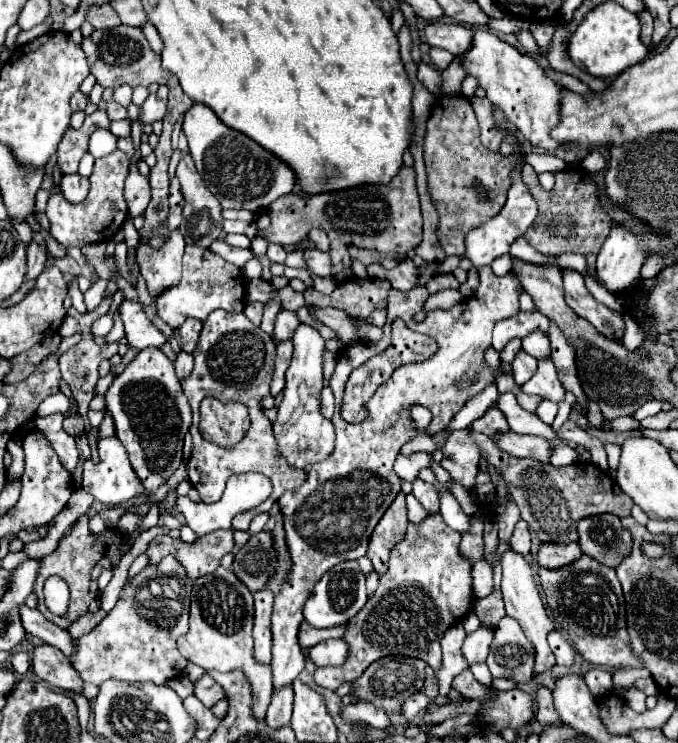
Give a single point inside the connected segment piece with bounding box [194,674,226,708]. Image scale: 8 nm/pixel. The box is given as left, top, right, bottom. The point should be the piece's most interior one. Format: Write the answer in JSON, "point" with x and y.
{"point":[207,690]}

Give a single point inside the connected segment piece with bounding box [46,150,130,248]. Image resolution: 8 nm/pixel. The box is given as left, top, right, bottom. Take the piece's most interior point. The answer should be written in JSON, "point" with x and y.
{"point":[101,214]}

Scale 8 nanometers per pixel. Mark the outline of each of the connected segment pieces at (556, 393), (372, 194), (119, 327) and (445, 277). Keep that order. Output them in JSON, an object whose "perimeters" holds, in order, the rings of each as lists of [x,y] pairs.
{"perimeters":[[[[542,358],[538,360],[538,370],[536,374],[528,380],[528,384],[522,386],[522,390],[526,394],[536,394],[544,400],[552,400],[552,402],[560,402],[564,396],[564,388],[558,380],[558,374],[554,370],[554,364],[550,362],[550,358]]],[[[402,168],[400,174],[392,180],[392,184],[386,186],[360,186],[344,192],[330,192],[330,194],[316,194],[316,196],[304,196],[304,194],[288,194],[284,198],[278,198],[268,206],[268,216],[272,224],[262,232],[270,242],[286,246],[286,244],[296,244],[304,240],[310,228],[320,228],[324,230],[330,240],[332,240],[332,258],[334,260],[334,270],[332,276],[338,276],[344,268],[350,266],[350,256],[348,256],[348,246],[354,244],[358,248],[368,248],[376,250],[380,254],[392,254],[392,256],[404,256],[406,252],[414,250],[422,242],[422,212],[420,212],[420,200],[416,192],[416,174],[414,168]]],[[[117,309],[117,312],[114,316],[113,327],[111,331],[108,333],[108,335],[105,337],[105,339],[106,342],[112,343],[121,340],[124,336],[125,333],[124,333],[123,323],[119,316],[119,310]]],[[[442,274],[442,276],[432,278],[432,280],[426,284],[426,288],[428,288],[430,294],[440,292],[440,290],[446,290],[446,288],[454,288],[454,290],[458,290],[458,288],[460,288],[460,282],[458,282],[452,274]]]]}

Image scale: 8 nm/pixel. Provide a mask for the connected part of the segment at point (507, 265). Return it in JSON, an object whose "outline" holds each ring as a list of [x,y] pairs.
{"outline":[[[504,254],[504,256],[500,256],[500,258],[496,258],[496,260],[492,262],[492,270],[494,270],[498,276],[508,274],[508,272],[512,270],[512,262],[514,262],[514,256],[512,256],[512,254]]]}

